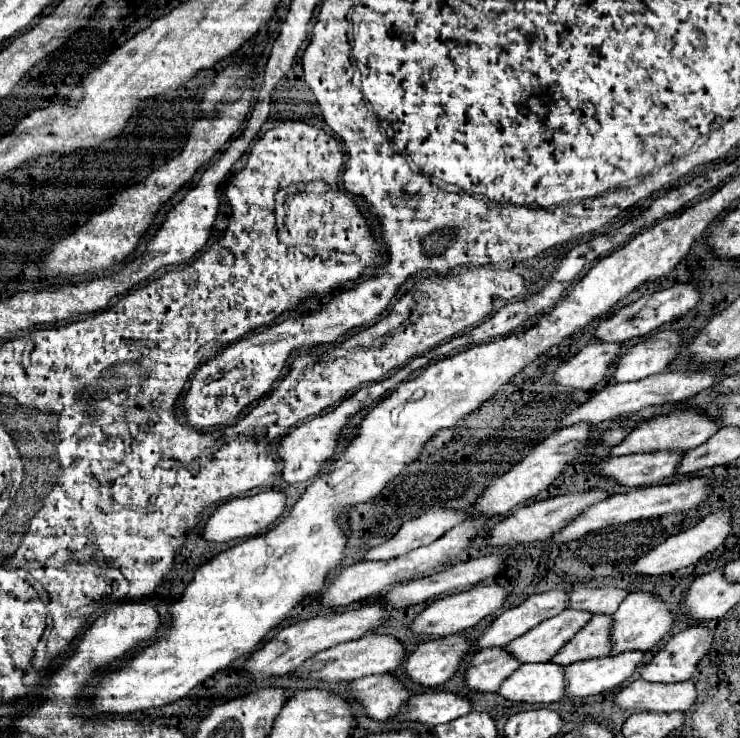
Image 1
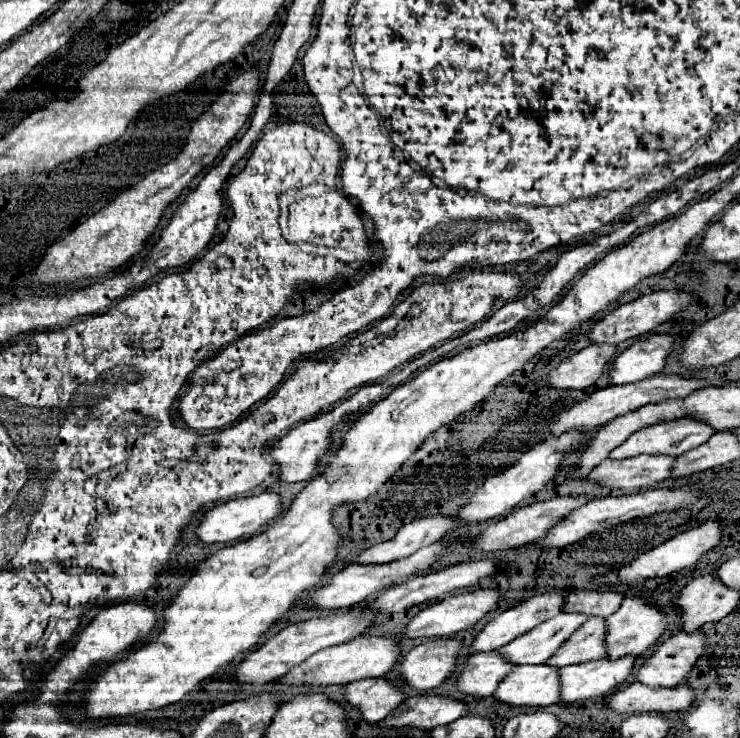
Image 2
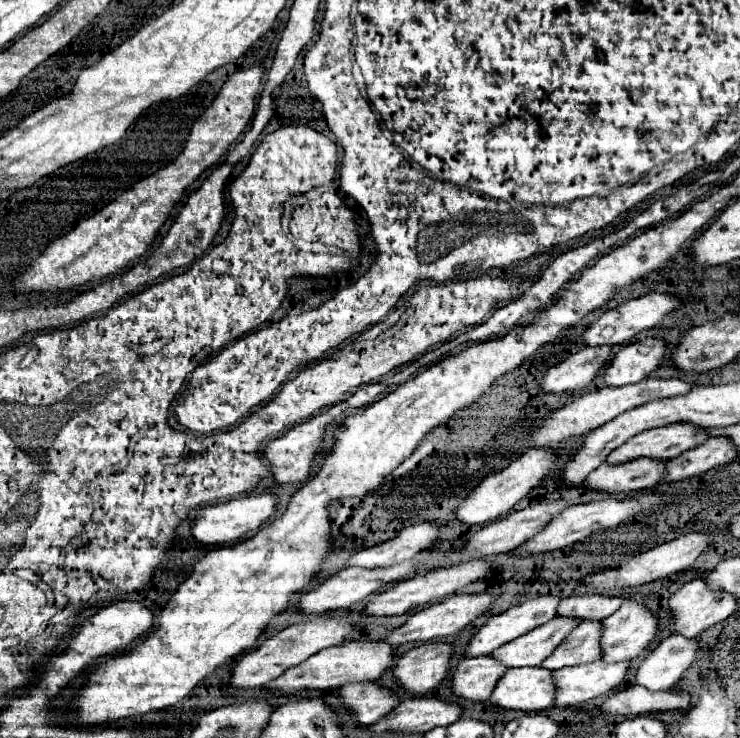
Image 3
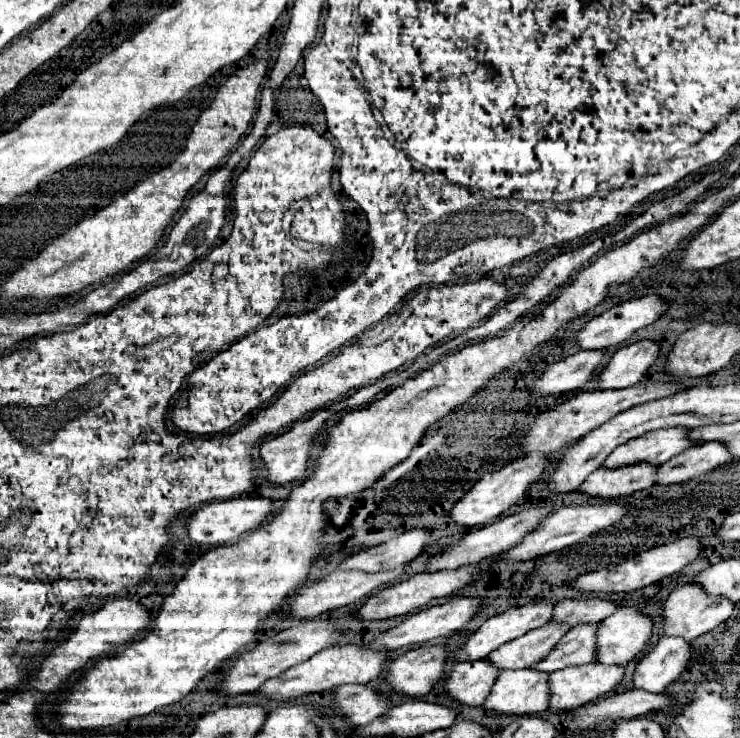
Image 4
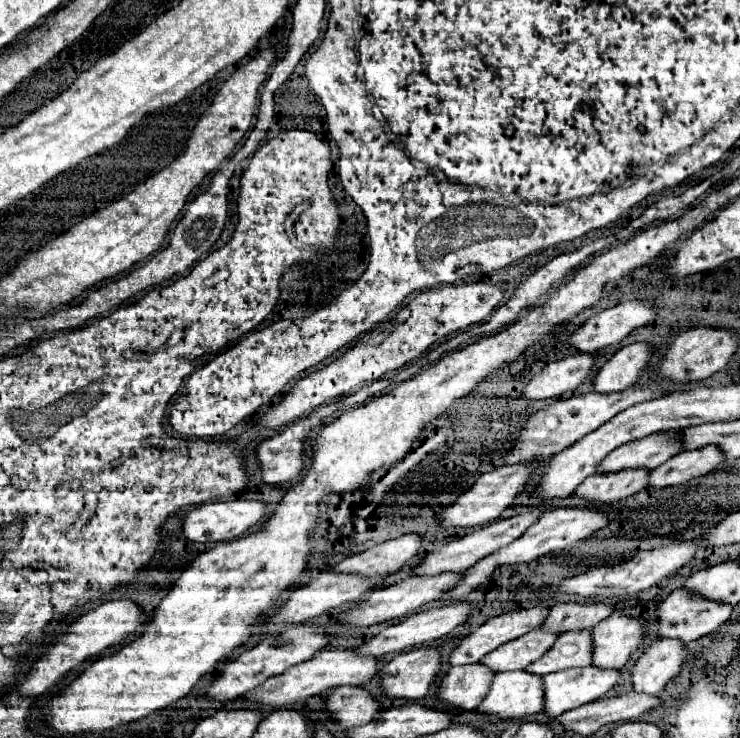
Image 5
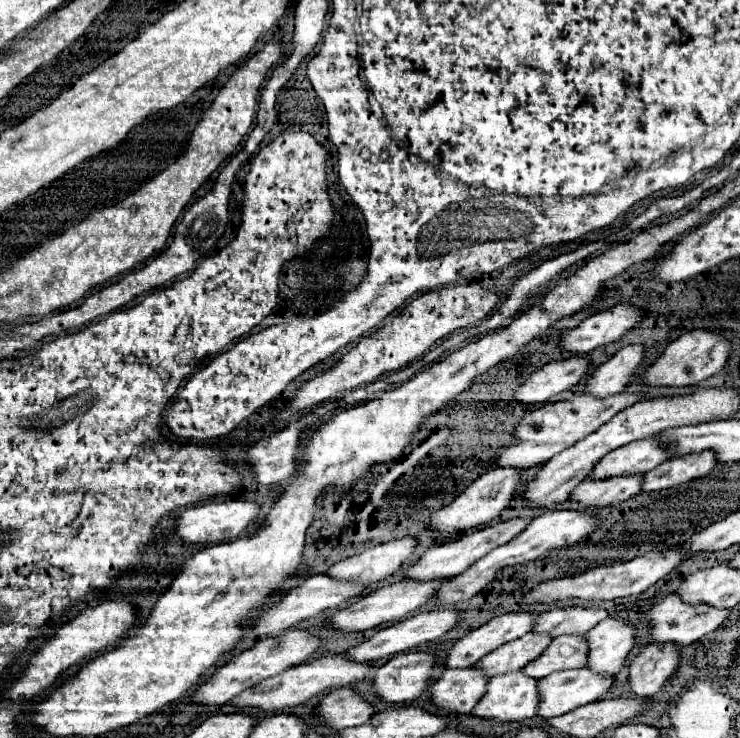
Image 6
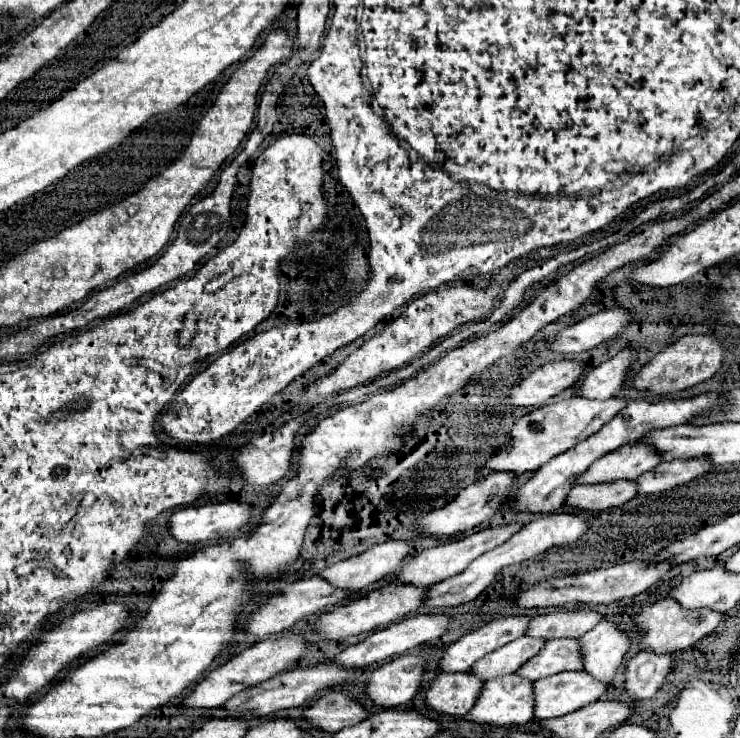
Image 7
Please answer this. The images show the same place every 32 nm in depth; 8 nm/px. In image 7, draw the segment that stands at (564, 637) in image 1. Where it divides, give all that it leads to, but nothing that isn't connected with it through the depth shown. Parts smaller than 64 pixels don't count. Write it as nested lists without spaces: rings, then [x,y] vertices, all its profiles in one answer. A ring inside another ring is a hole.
[[[520,636],[516,642],[510,642],[488,656],[480,658],[468,672],[476,674],[480,680],[492,680],[500,676],[514,674],[526,660],[530,660],[546,642],[542,638],[530,638],[530,636]]]

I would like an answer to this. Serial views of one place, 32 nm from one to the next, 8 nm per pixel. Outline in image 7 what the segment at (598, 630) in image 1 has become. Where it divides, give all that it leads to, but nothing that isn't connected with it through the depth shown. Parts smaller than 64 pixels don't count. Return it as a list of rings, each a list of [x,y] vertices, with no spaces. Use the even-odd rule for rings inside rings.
[[[560,638],[560,640],[548,640],[544,648],[532,656],[524,666],[518,668],[518,676],[536,682],[540,678],[560,674],[566,670],[580,670],[582,668],[580,658],[580,646],[578,640]]]

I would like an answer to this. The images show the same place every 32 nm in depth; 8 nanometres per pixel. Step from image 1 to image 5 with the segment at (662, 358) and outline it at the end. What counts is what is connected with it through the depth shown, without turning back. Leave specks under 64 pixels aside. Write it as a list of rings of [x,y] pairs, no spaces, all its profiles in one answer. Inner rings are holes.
[[[636,342],[620,348],[594,376],[592,392],[608,394],[630,388],[640,378],[640,372],[648,366],[652,350],[654,348],[646,342]]]

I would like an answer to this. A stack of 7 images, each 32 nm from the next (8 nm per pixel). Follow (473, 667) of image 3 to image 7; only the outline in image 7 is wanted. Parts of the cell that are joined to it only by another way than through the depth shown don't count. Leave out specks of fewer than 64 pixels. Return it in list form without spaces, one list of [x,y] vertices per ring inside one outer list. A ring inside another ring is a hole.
[[[470,672],[440,674],[432,678],[426,690],[424,704],[426,708],[436,710],[438,714],[460,718],[468,714],[468,710],[474,706],[482,684],[484,682]]]

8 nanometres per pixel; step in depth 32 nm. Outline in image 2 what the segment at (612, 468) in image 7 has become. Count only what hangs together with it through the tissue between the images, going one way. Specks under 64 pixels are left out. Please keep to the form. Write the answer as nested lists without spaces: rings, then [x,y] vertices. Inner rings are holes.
[[[692,418],[670,420],[656,426],[648,426],[632,434],[624,444],[610,452],[610,460],[624,460],[640,454],[668,454],[680,456],[712,436],[712,426],[696,422]]]

